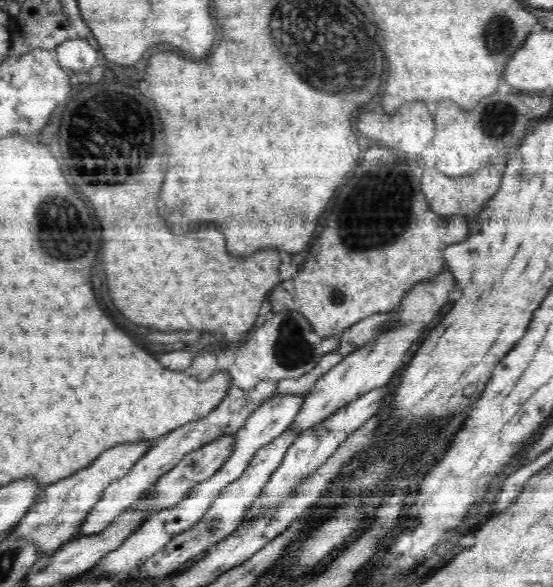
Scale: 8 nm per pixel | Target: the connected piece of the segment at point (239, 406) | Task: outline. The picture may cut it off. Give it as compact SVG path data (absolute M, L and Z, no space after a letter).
M279 380L260 381L254 389L245 391L240 387L232 384L228 389L228 395L222 399L220 405L216 409L210 411L208 417L204 419L194 420L180 426L178 429L169 431L155 441L153 447L133 466L130 473L124 477L114 480L102 494L102 497L96 502L92 511L87 515L86 521L80 527L80 533L76 537L98 534L104 531L116 517L124 513L146 490L150 490L152 485L164 475L169 469L172 469L178 462L192 451L198 450L208 443L214 443L215 439L230 434L236 433L240 427L246 424L248 417L259 409L278 388Z

